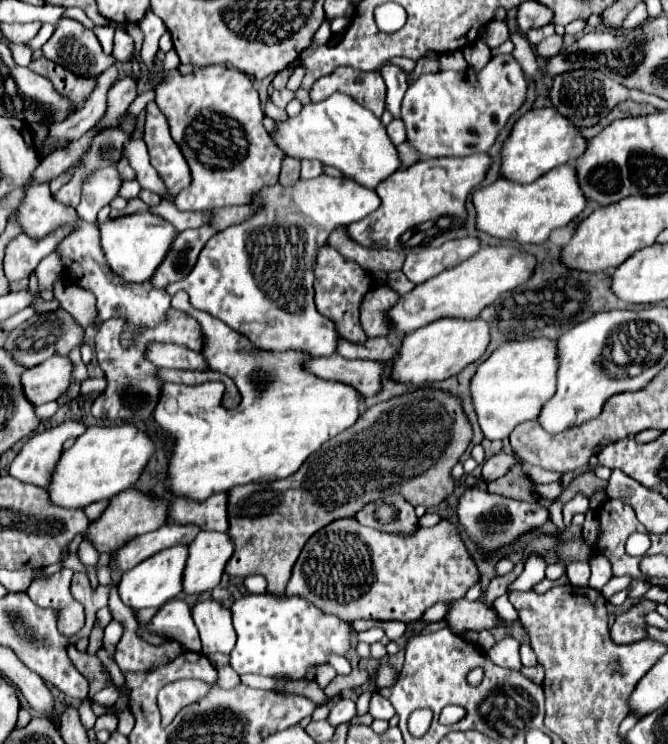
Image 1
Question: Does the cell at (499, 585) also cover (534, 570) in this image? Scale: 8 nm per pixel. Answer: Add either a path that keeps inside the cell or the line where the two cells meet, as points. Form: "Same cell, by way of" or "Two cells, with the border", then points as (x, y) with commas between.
Two cells, with the border (508, 592), (511, 583), (513, 583), (513, 581), (515, 581), (517, 577), (521, 575), (521, 573), (523, 573), (523, 569), (525, 569), (525, 564)

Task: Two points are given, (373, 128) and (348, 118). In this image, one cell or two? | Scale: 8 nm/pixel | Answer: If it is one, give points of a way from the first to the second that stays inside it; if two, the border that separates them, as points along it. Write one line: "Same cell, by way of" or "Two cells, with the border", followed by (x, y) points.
Same cell, by way of (359, 125)

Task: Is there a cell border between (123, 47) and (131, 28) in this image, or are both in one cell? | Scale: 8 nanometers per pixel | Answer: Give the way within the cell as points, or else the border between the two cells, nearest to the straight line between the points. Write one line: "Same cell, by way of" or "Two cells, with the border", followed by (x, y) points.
Two cells, with the border (124, 26), (130, 37), (132, 37), (132, 39), (134, 40), (135, 57)

